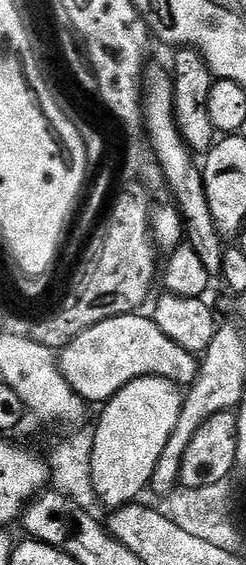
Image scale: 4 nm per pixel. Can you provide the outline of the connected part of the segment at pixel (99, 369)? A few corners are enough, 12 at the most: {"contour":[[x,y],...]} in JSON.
{"contour":[[150,315],[114,316],[62,348],[59,369],[99,406],[137,378],[190,386],[200,357]]}

